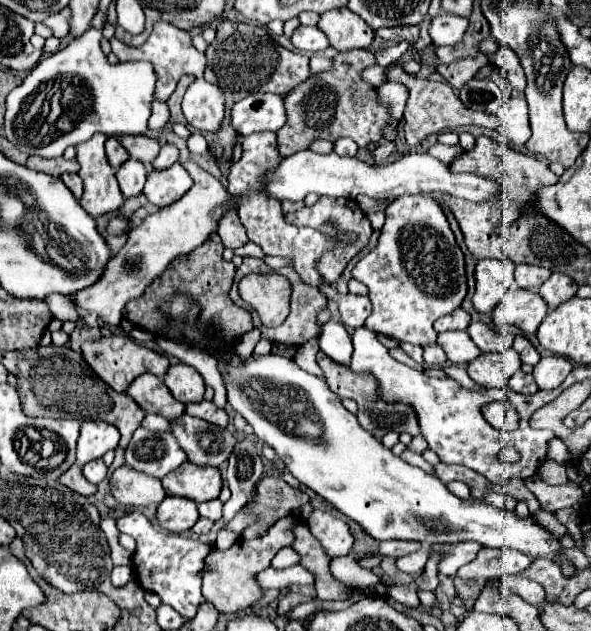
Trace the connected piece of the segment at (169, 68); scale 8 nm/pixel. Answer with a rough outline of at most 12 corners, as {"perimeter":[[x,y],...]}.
{"perimeter":[[163,20],[139,48],[111,38],[119,62],[147,60],[165,102],[183,74],[201,74],[205,54]]}

